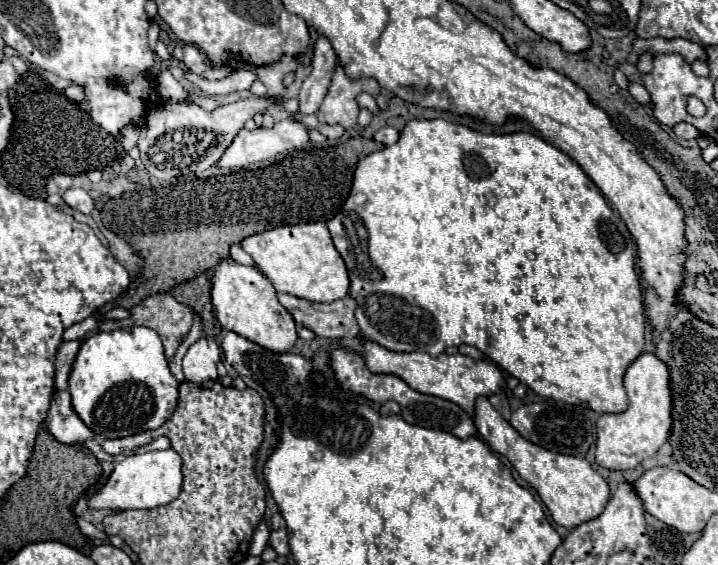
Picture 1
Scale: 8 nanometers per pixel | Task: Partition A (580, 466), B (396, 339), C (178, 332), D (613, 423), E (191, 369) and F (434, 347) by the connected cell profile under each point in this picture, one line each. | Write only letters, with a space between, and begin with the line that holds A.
A
B F
C
D
E

